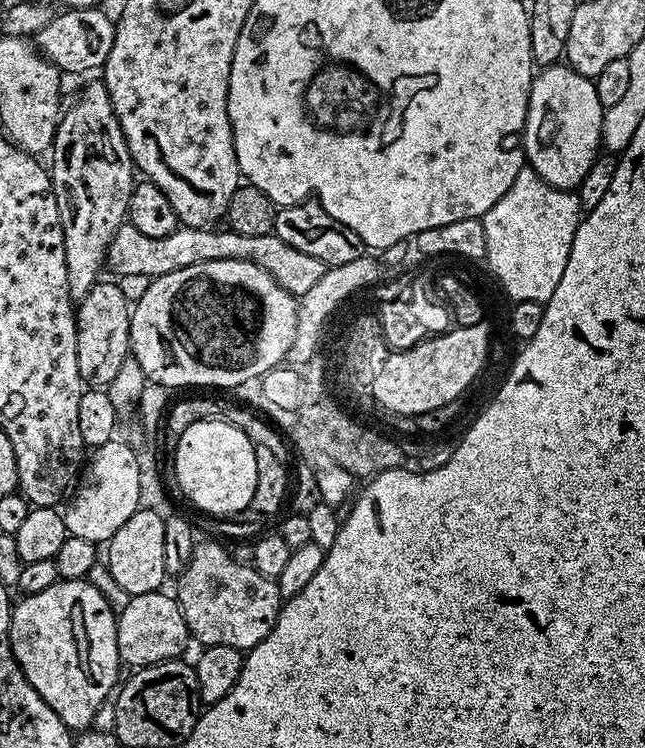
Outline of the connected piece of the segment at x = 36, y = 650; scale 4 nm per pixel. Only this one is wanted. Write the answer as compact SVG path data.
M58 579L54 586L46 586L46 590L38 590L38 594L30 594L29 596L21 595L20 601L17 599L12 606L12 617L10 618L10 630L8 631L8 640L12 644L12 653L18 662L18 666L22 670L22 674L30 682L30 686L34 686L34 690L38 690L38 694L42 698L42 702L46 702L46 706L50 706L50 710L54 710L54 714L58 714L58 718L62 718L62 722L70 730L88 730L93 727L92 724L96 720L96 715L100 712L100 707L104 704L104 699L113 695L114 689L121 683L120 668L122 669L122 661L120 659L120 651L118 650L118 630L116 622L117 613L112 612L112 604L104 597L104 592L96 584L91 584L91 579L79 580L63 580Z

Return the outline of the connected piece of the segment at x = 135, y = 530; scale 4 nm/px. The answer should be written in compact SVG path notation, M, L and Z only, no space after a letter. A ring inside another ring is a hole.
M137 508L134 514L130 514L130 518L126 518L126 523L112 535L112 539L107 541L107 548L108 572L112 575L113 582L122 591L128 592L129 597L155 592L163 585L160 584L166 580L163 515Z

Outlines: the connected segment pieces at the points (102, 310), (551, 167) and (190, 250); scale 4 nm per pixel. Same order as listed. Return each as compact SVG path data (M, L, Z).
M98 282L74 308L76 337L78 338L78 374L82 374L89 388L107 389L121 369L122 362L130 355L130 296L116 284Z
M564 62L552 64L549 68L539 69L535 73L522 133L527 167L533 168L552 187L579 189L582 178L586 178L586 174L601 155L600 139L603 136L605 139L604 107L602 102L598 102L598 90L589 77L578 74Z
M125 222L114 234L106 253L106 264L120 276L148 276L155 278L165 276L174 270L186 270L186 266L198 266L198 262L210 262L211 260L252 260L258 266L268 265L268 236L253 238L251 234L238 234L231 230L224 232L212 232L211 227L207 228L185 228L183 226L167 234L164 238L148 238L141 231L136 230L132 224Z

